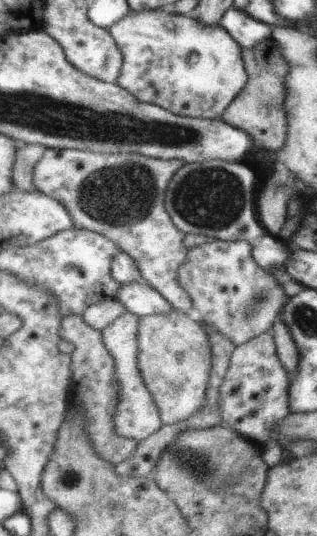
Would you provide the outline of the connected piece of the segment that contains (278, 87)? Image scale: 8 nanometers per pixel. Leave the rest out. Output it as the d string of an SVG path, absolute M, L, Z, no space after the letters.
M275 41L272 42L271 46L263 46L260 50L245 49L242 50L242 53L244 53L245 70L248 71L249 83L219 120L248 133L266 149L279 151L288 143L286 105L289 65L286 63L286 59L282 57L282 51Z

